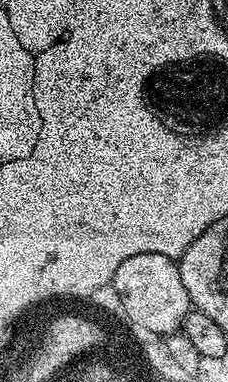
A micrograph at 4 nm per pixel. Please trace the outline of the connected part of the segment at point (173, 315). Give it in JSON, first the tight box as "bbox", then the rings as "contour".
{"bbox":[120,253,192,333],"contour":[[[136,253],[140,259],[136,269],[121,275],[120,287],[123,290],[124,302],[138,322],[146,323],[146,327],[167,333],[177,332],[192,310],[188,297],[188,289],[184,289],[184,281],[180,281],[180,269],[175,260],[164,257],[164,253],[144,255]]]}

